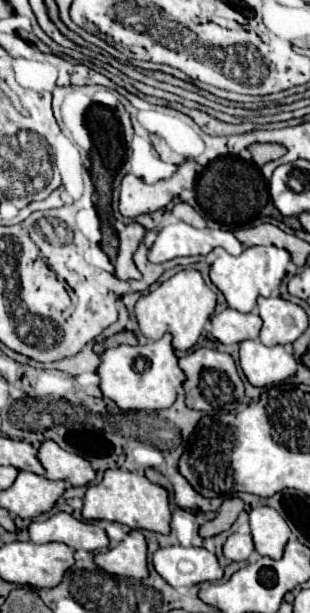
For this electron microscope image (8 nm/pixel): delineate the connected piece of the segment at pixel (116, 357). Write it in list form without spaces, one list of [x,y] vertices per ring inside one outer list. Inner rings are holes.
[[[163,335],[159,341],[149,341],[147,345],[119,345],[107,349],[101,355],[101,391],[123,411],[159,411],[175,403],[179,389],[183,387],[185,375],[177,365],[175,351],[171,347],[171,335]]]

